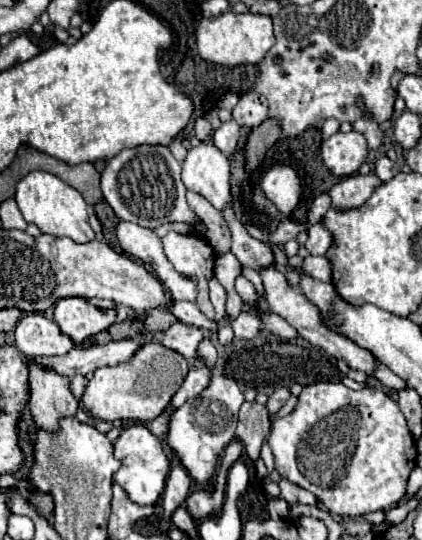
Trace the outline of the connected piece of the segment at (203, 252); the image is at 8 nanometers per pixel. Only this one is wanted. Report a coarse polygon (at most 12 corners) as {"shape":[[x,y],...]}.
{"shape":[[170,231],[162,245],[174,269],[198,281],[194,305],[208,319],[212,247]]}

